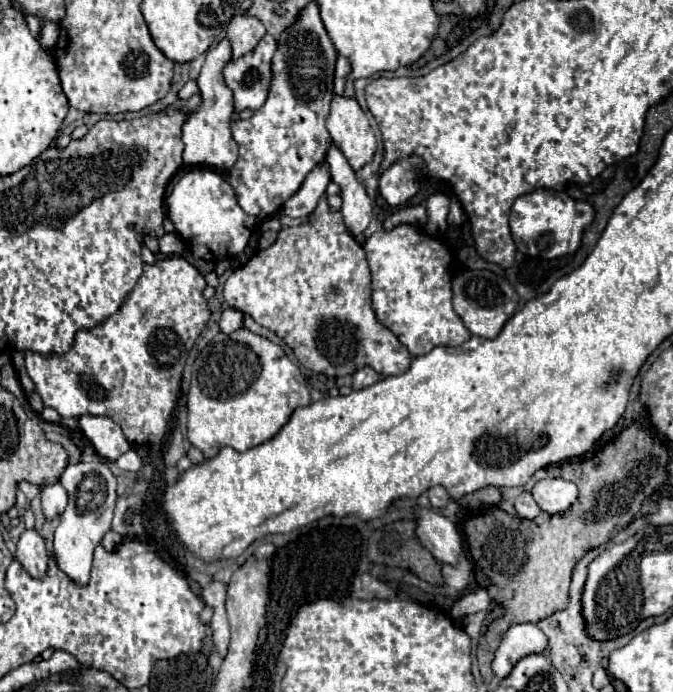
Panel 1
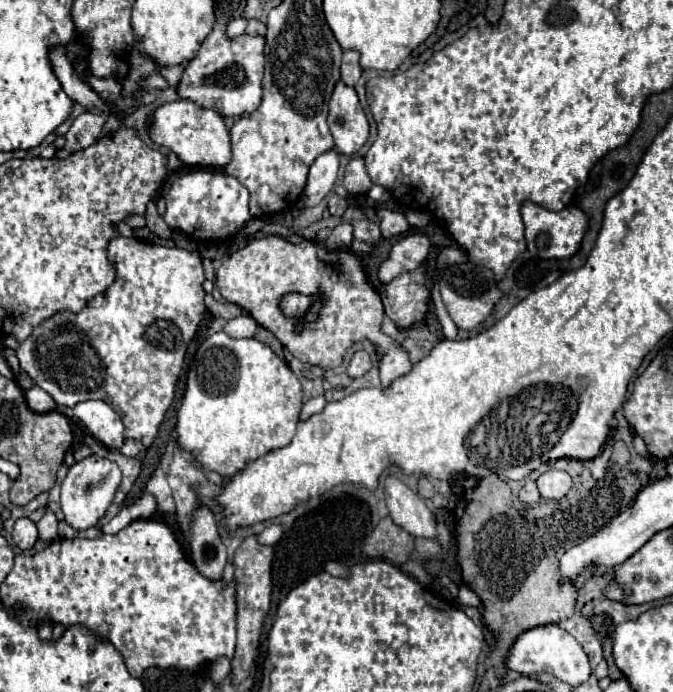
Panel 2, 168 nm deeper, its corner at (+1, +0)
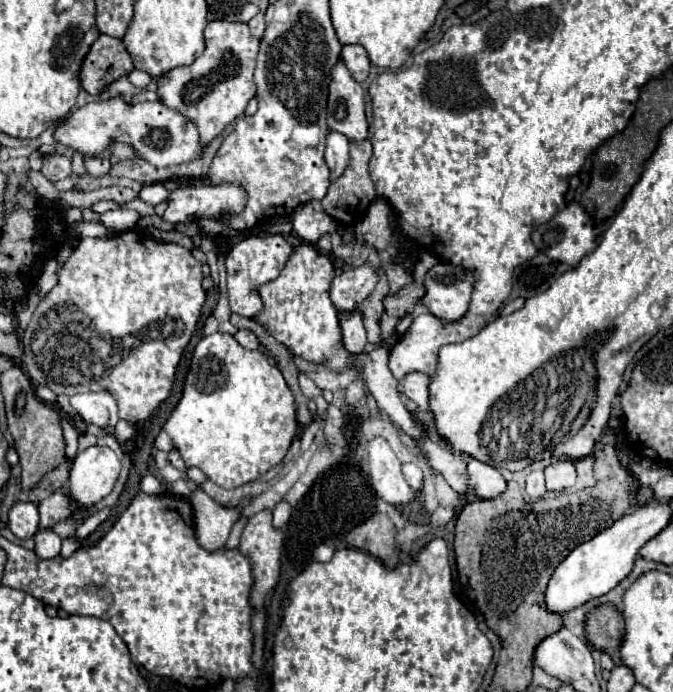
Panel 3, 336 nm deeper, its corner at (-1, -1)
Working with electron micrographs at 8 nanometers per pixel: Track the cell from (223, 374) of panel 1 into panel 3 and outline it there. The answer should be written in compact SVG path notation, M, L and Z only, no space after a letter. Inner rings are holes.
M228 333L206 335L196 345L182 399L164 423L186 467L202 469L224 489L240 487L280 463L296 427L294 395L280 369L262 351L244 349Z

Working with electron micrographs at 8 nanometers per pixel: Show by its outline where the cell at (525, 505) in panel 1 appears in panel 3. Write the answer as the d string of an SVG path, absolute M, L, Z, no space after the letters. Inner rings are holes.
M532 471L532 473L526 477L526 493L528 493L530 497L542 497L542 495L546 493L542 471Z

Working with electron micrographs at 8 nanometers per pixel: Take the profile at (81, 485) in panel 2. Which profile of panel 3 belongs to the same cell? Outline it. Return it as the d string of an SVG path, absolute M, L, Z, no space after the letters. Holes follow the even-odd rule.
M88 447L74 457L70 471L70 497L80 509L94 509L104 499L120 475L120 459L110 447Z

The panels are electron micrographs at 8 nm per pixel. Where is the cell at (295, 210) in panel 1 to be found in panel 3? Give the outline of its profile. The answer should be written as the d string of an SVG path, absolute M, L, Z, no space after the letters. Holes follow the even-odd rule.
M332 131L326 137L326 151L324 151L324 161L330 169L330 181L336 181L342 171L348 165L348 139L344 135L338 135L336 131Z

